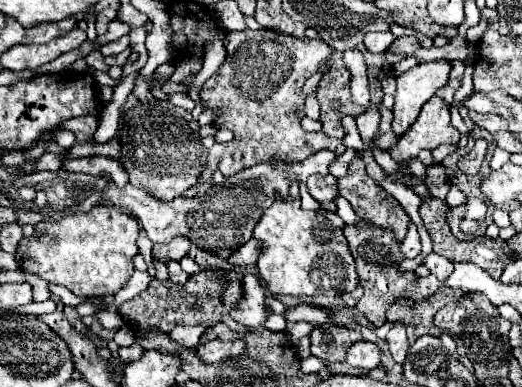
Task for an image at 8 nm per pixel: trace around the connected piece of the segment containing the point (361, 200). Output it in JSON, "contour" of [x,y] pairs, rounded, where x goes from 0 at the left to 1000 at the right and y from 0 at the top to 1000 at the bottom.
{"contour":[[[682,395],[682,406],[674,411],[674,421],[670,421],[670,432],[667,432],[667,452],[655,457],[655,463],[648,468],[648,478],[651,478],[655,509],[670,519],[674,540],[678,540],[701,576],[709,576],[709,581],[716,581],[716,587],[728,587],[728,592],[747,592],[747,597],[755,597],[759,623],[766,623],[766,628],[774,623],[778,597],[782,597],[782,581],[785,581],[785,561],[778,556],[778,545],[770,540],[770,530],[766,530],[751,504],[743,504],[732,483],[724,483],[724,478],[705,457],[690,395]]]}

